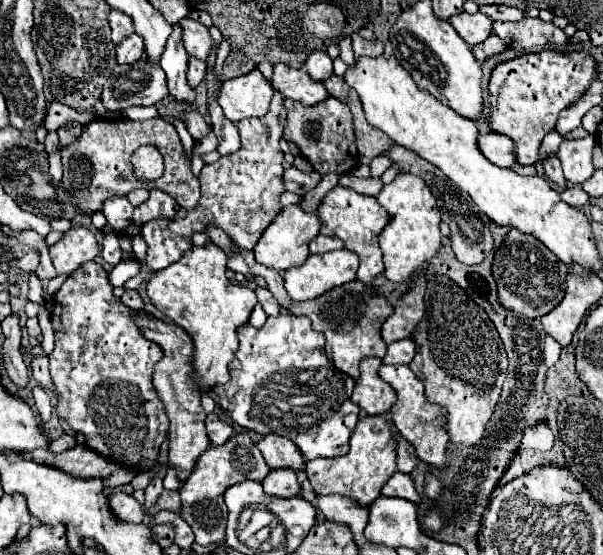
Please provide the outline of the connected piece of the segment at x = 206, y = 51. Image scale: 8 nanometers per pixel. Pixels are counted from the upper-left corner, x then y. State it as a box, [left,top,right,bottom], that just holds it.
[180,18,214,62]

